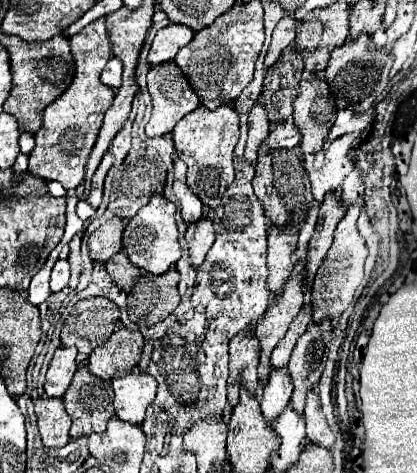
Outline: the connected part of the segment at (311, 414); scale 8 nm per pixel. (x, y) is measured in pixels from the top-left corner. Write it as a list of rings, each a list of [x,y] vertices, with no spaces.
[[[310,395],[308,401],[306,401],[304,419],[306,419],[306,439],[308,439],[308,443],[330,449],[334,445],[334,433],[326,425],[324,413],[320,411],[320,399],[316,395]]]

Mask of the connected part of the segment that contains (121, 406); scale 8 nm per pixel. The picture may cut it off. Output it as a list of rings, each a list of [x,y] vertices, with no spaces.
[[[130,371],[124,379],[120,381],[128,381],[128,385],[120,385],[114,387],[114,411],[116,417],[132,423],[132,425],[140,425],[144,421],[144,413],[148,409],[148,405],[154,401],[156,397],[156,381],[140,371]]]

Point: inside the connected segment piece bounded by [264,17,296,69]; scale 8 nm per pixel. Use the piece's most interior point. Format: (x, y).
(285, 31)

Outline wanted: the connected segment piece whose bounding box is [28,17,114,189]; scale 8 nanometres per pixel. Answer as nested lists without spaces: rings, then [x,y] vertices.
[[[104,17],[92,21],[86,25],[80,33],[68,37],[70,51],[74,57],[74,79],[70,87],[56,99],[52,101],[42,115],[42,127],[34,135],[36,147],[30,153],[28,161],[28,171],[36,177],[44,179],[54,179],[62,183],[66,189],[76,189],[86,175],[86,161],[88,155],[98,139],[98,131],[102,127],[102,119],[106,109],[112,105],[114,99],[114,89],[106,87],[100,81],[100,73],[104,65],[114,57],[112,53],[112,43],[106,33]]]

